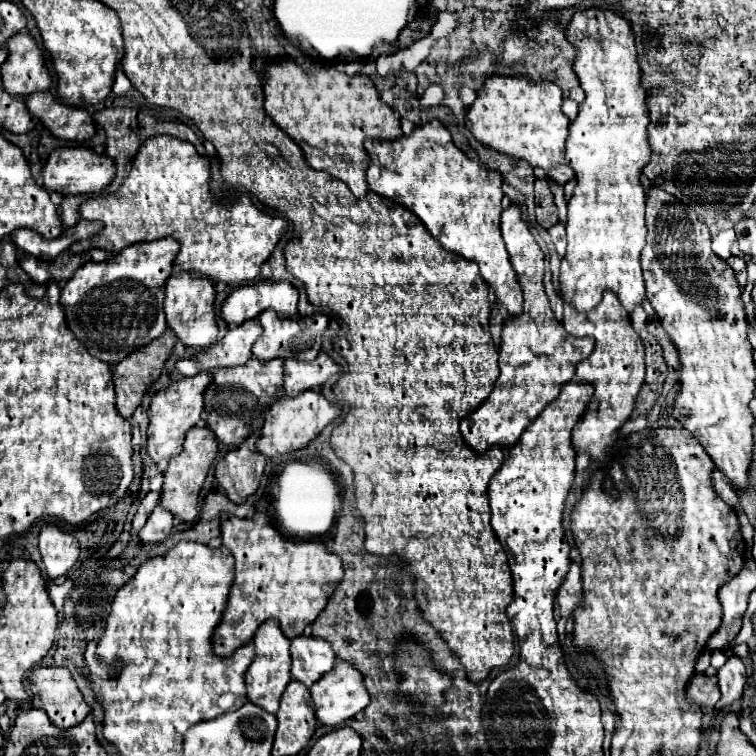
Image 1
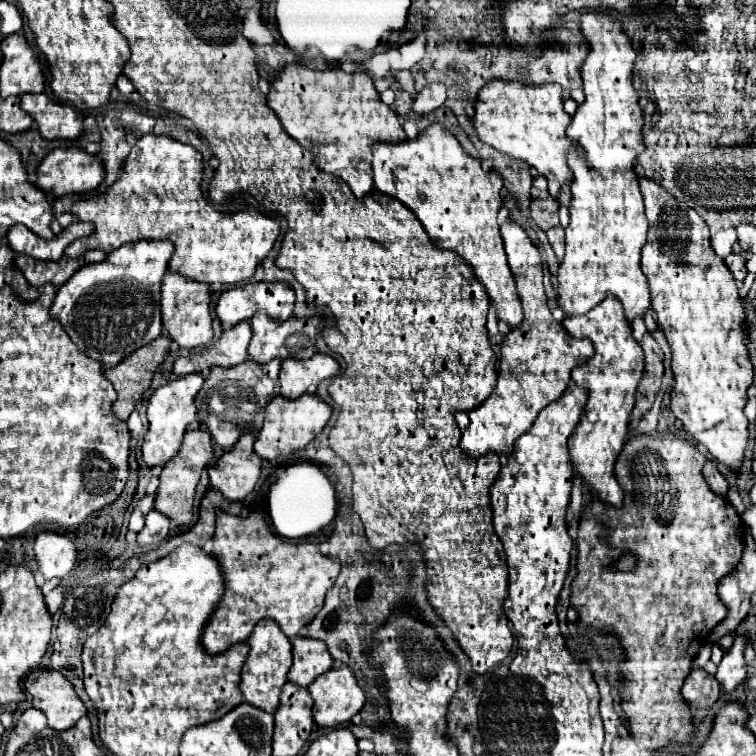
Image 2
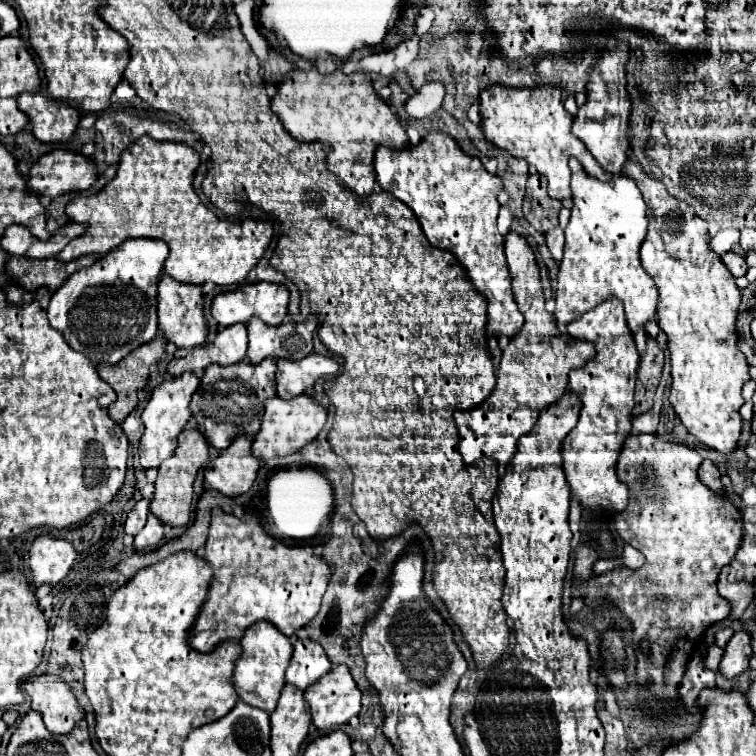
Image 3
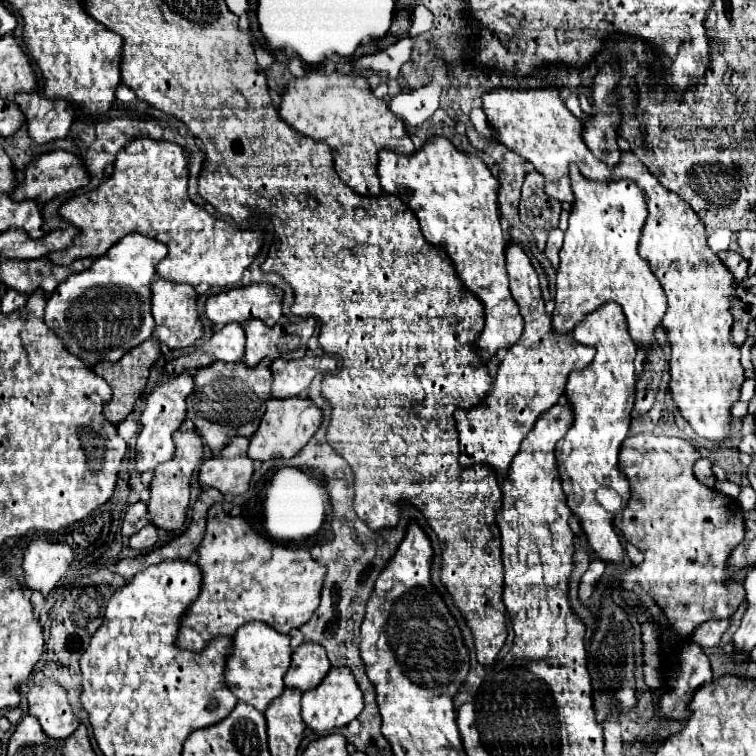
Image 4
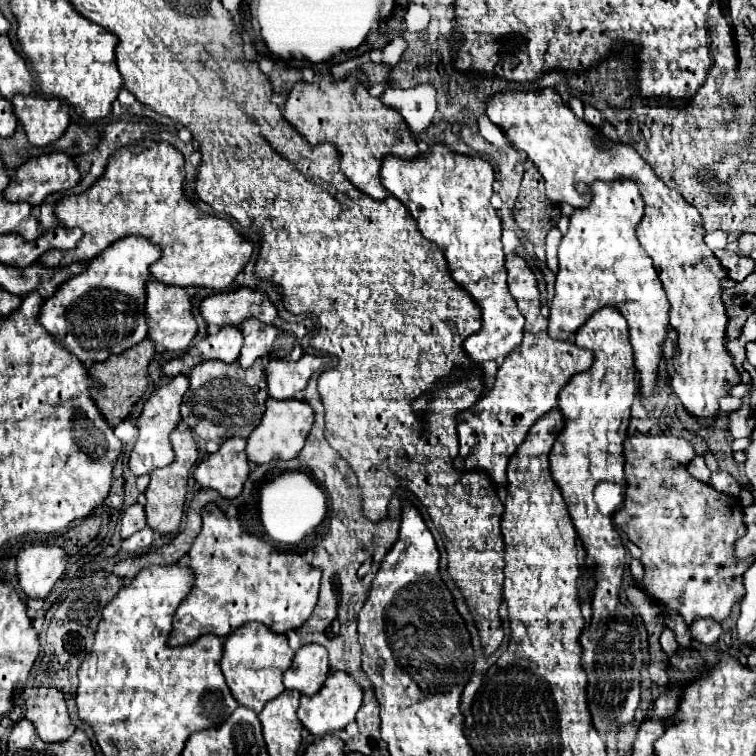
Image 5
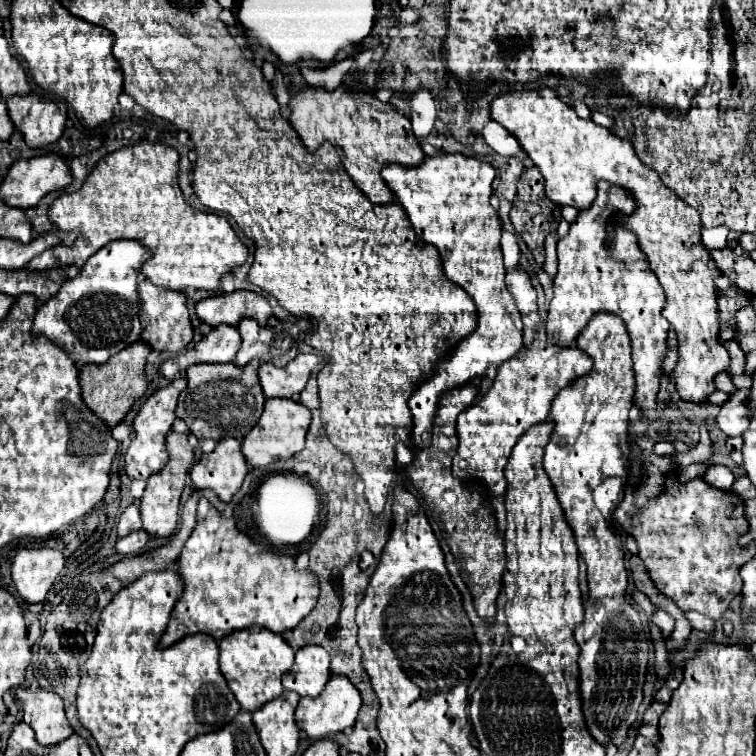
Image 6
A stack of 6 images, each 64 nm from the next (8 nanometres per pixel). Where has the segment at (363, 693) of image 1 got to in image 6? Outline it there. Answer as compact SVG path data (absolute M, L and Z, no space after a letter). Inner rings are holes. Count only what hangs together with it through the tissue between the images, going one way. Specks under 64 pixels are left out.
M332 674L320 696L300 698L300 704L296 708L296 724L310 738L326 738L336 732L344 732L346 728L352 728L360 706L362 706L362 698L360 698L360 692L354 688L354 684L346 676Z

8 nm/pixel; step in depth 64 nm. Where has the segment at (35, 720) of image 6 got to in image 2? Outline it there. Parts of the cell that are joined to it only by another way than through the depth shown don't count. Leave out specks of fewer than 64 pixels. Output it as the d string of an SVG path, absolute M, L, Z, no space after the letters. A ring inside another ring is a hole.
M34 670L26 678L26 690L32 694L32 706L46 714L48 726L54 730L72 728L88 712L62 672Z

